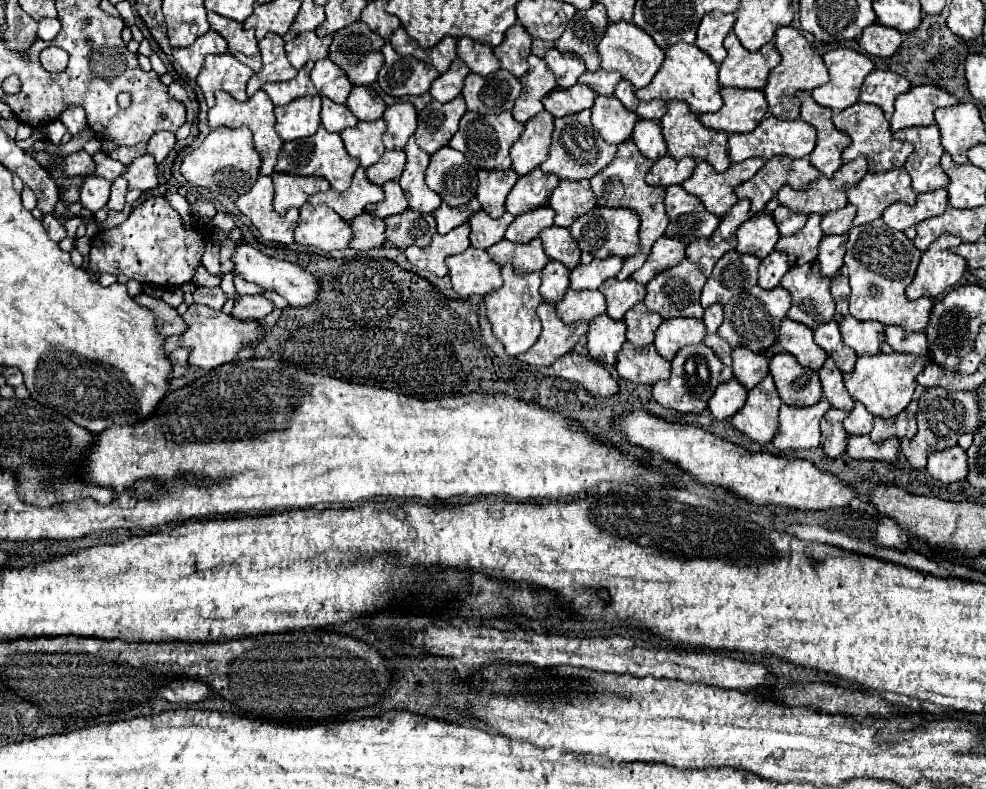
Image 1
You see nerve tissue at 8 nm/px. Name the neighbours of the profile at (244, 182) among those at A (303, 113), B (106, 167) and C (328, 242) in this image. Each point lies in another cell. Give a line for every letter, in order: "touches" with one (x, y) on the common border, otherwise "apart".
A: apart
B: apart
C: apart

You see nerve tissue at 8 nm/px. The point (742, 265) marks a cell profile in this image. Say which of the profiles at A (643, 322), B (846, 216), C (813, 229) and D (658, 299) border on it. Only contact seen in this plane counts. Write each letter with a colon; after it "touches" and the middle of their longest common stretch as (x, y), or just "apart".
A: apart
B: apart
C: apart
D: touches (700, 294)

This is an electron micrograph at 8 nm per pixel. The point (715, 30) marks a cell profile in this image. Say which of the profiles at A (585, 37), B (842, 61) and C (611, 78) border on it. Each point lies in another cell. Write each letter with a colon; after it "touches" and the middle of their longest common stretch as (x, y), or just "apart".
A: apart
B: apart
C: apart

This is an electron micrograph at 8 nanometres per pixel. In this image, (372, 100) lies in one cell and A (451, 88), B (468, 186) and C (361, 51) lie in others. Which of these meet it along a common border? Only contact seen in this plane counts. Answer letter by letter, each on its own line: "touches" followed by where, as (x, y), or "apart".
A: apart
B: apart
C: touches (361, 85)

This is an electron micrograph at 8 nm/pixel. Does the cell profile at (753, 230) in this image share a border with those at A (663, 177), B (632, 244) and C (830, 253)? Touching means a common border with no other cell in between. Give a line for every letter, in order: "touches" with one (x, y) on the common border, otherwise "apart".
A: apart
B: apart
C: apart

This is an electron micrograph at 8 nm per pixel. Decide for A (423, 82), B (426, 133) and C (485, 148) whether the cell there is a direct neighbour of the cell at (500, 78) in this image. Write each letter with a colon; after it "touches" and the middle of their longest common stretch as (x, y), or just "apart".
A: apart
B: touches (464, 102)
C: touches (488, 114)

